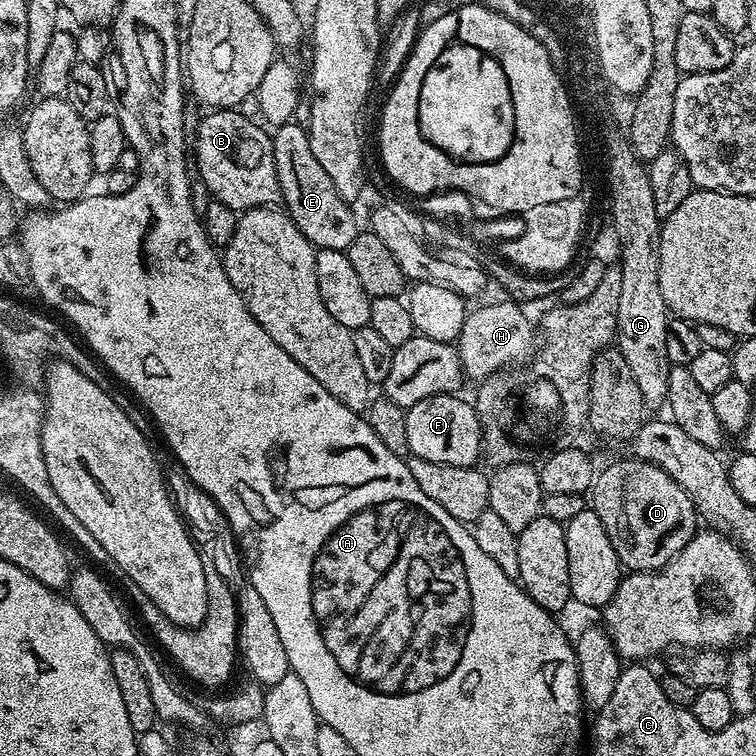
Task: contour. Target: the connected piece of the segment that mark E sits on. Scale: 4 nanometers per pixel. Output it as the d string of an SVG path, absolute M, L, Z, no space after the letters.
M289 122L277 127L271 137L280 199L288 216L298 226L298 230L302 230L313 248L347 252L358 231L356 216L352 213L353 205L344 200L338 190L334 190L334 182L330 182L318 158L314 158L307 127Z

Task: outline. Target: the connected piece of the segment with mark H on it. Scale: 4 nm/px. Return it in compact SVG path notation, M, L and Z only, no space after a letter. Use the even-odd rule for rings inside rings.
M507 300L502 303L481 305L480 309L469 311L464 318L462 330L456 341L461 371L468 379L482 382L504 367L526 361L538 346L538 334L519 303ZM487 377L487 378L486 378Z

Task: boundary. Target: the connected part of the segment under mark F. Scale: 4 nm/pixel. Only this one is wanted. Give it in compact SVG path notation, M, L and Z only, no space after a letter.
M441 394L422 398L414 406L406 410L406 442L408 451L418 458L426 458L426 462L442 462L446 466L473 467L481 459L481 432L478 414L471 403L459 400L456 394Z

